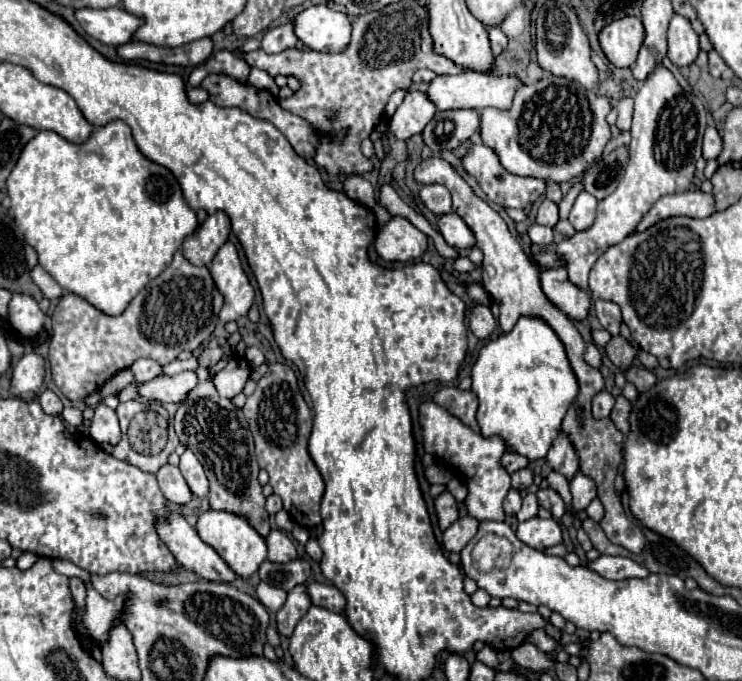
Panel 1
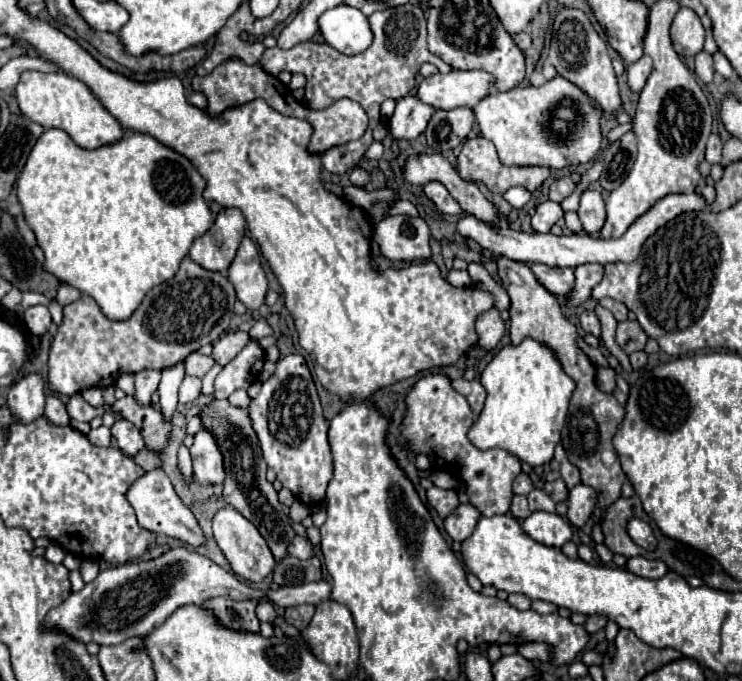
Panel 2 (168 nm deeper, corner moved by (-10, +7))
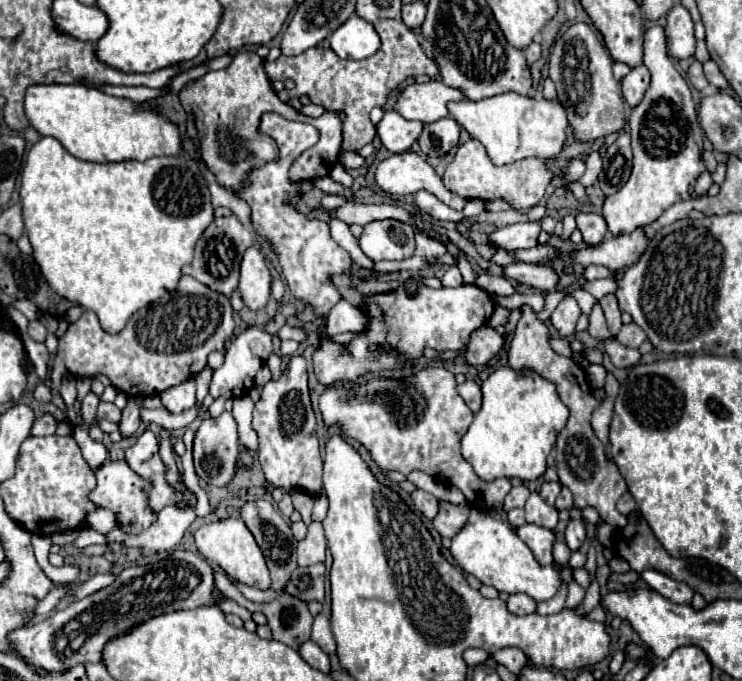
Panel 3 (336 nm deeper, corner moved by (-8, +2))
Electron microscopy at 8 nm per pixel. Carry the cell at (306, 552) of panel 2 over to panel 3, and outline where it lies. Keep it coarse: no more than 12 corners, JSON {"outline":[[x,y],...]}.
{"outline":[[322,523],[308,527],[298,543],[298,565],[322,563],[326,537]]}

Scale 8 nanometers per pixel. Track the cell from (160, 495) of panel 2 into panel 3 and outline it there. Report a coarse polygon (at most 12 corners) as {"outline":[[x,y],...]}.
{"outline":[[126,461],[98,469],[90,499],[112,509],[124,533],[140,535],[156,513],[148,481]]}

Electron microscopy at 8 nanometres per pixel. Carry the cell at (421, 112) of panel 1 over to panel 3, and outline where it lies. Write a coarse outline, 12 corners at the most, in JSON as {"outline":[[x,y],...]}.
{"outline":[[390,109],[376,133],[390,153],[404,153],[420,137],[422,121]]}

